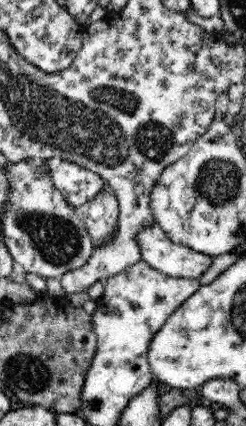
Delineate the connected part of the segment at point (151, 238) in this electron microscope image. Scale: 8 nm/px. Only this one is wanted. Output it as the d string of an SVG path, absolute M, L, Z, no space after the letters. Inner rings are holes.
M158 223L143 227L135 240L141 259L172 278L199 280L212 263L212 256L175 244Z

